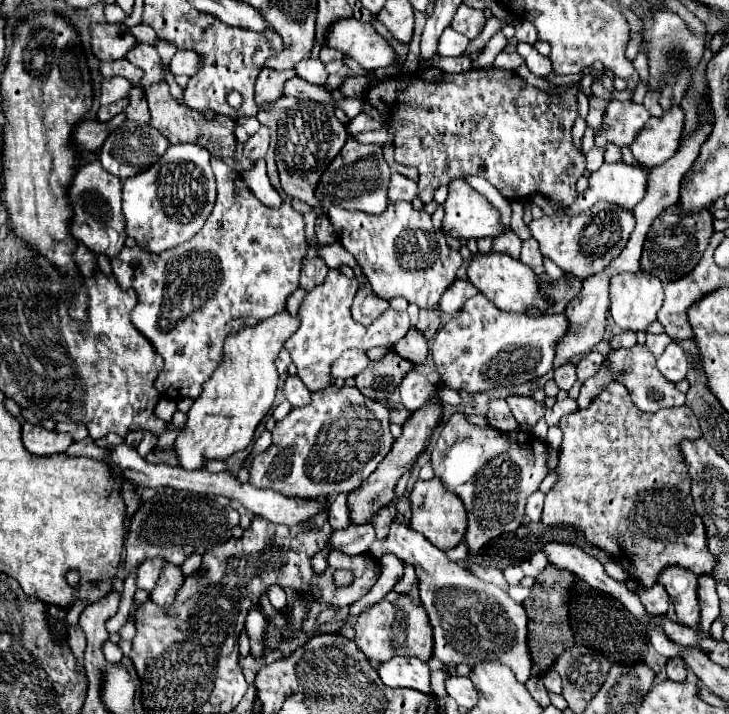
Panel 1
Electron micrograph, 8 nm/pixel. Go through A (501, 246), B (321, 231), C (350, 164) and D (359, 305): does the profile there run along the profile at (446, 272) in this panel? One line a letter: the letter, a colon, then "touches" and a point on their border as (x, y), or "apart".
A: apart
B: touches (332, 226)
C: touches (359, 210)
D: touches (373, 289)

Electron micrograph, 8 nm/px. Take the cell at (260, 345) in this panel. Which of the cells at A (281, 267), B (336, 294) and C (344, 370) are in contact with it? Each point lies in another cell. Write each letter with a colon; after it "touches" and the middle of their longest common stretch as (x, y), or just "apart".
A: touches (225, 340)
B: touches (293, 332)
C: apart

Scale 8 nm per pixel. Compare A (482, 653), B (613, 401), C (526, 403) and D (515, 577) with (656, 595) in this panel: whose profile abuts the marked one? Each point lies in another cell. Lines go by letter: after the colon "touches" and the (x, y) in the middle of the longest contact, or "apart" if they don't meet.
A: apart
B: touches (647, 587)
C: apart
D: apart

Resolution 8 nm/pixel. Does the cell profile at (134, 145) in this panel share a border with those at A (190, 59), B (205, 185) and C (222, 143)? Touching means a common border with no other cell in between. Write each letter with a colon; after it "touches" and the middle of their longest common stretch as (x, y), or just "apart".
A: apart
B: touches (147, 168)
C: touches (160, 132)

